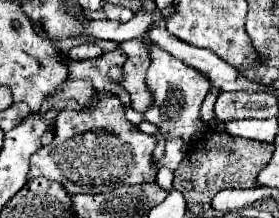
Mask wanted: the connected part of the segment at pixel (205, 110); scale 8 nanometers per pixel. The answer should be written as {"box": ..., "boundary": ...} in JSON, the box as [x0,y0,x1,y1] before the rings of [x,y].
{"box":[200,92,218,122],"boundary":[[[208,92],[206,100],[204,100],[202,108],[200,108],[200,112],[202,112],[202,120],[204,120],[204,122],[212,120],[212,116],[214,116],[214,102],[216,102],[216,98],[218,98],[218,94],[216,94],[216,92]]]}

